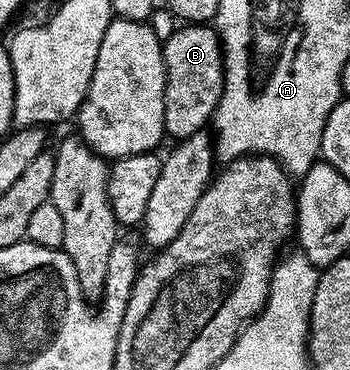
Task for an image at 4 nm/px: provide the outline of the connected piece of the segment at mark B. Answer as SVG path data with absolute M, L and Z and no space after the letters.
M182 25L164 40L162 56L166 66L164 125L171 140L186 139L213 120L222 96L222 41L210 25Z

